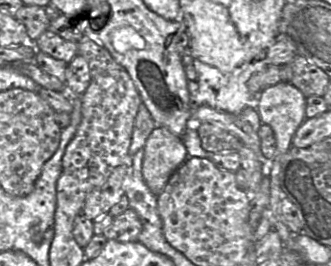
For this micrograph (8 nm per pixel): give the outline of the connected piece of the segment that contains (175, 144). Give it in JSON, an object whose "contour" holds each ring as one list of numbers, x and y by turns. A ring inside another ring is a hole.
{"contour":[[156,126,144,148,142,174,145,183,157,197,162,193,172,174,188,158,182,137]]}

